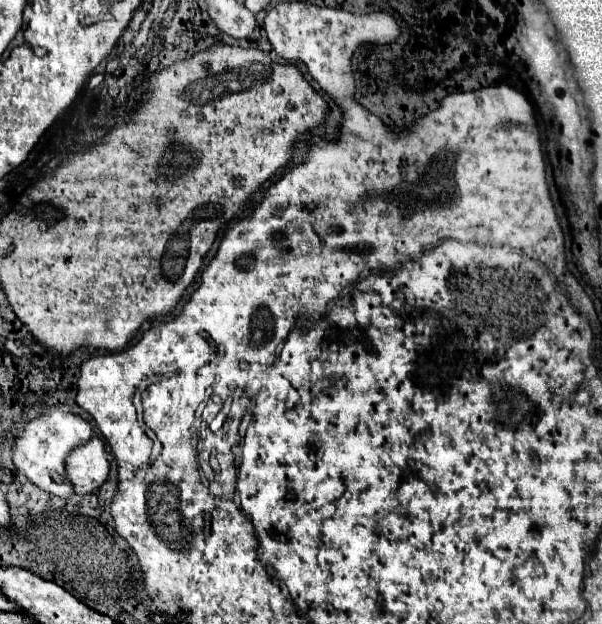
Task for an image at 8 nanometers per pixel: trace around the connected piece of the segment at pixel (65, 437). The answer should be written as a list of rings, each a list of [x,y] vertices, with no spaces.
[[[67,408],[49,410],[47,414],[31,420],[19,432],[19,436],[15,440],[15,448],[13,448],[13,462],[15,462],[17,470],[23,472],[41,490],[45,490],[53,496],[59,496],[59,498],[69,498],[75,494],[75,490],[67,478],[65,460],[77,446],[87,444],[91,440],[91,436],[93,436],[93,428],[81,416],[71,414]]]

